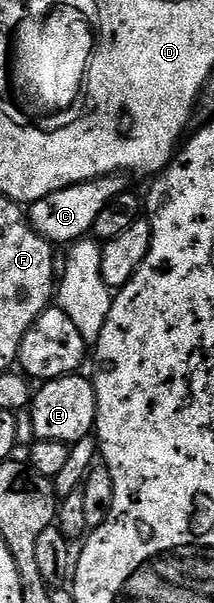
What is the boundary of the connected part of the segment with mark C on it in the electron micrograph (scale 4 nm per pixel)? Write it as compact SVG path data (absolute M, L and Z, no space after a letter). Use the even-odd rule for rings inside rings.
M121 173L102 174L99 178L65 186L62 190L44 196L44 200L29 203L30 225L58 248L68 245L69 242L80 241L85 234L89 235L93 231L100 212L104 212L104 208L115 205L123 197L122 178Z

